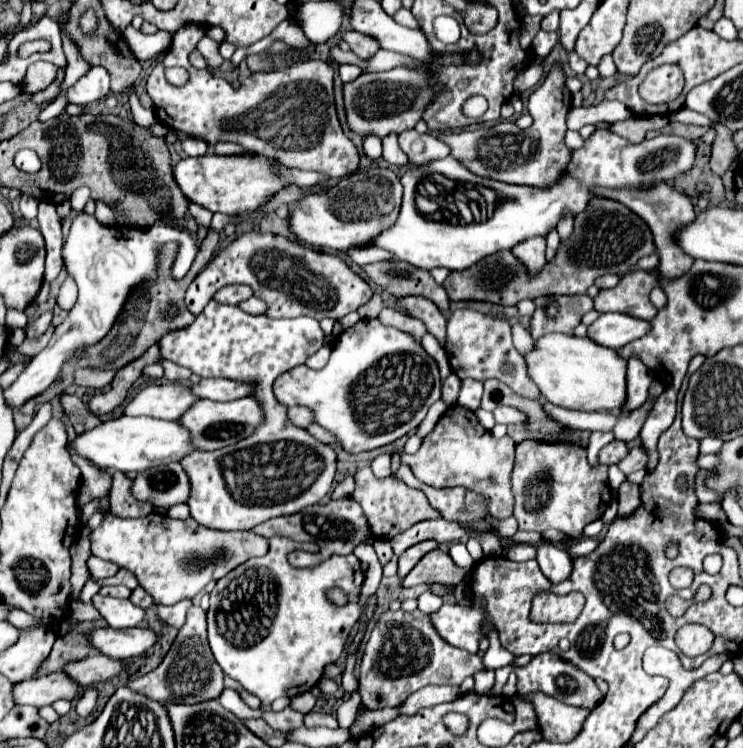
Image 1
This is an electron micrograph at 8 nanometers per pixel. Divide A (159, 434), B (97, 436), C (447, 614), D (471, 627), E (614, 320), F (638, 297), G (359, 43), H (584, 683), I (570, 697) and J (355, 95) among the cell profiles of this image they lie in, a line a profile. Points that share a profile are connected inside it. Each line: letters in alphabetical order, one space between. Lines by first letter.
A B
C D
E
F
G
H I
J

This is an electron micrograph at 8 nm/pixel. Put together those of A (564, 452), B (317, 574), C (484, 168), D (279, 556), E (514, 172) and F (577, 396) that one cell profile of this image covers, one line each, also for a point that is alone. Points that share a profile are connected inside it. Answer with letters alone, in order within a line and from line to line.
A
B D
C E
F

